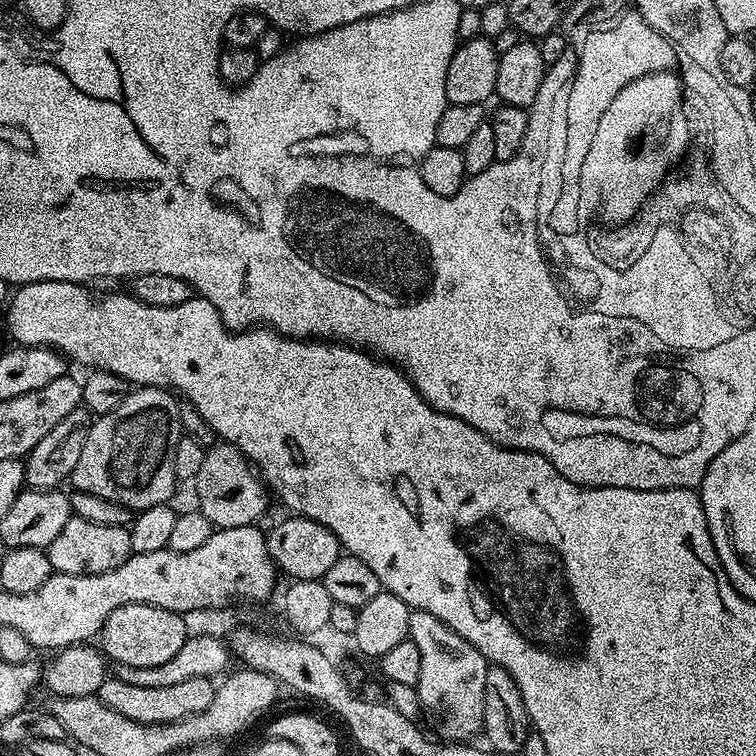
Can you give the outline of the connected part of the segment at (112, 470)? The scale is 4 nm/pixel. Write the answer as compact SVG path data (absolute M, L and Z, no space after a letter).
M140 386L129 391L122 406L110 410L110 414L95 417L90 426L90 434L86 434L86 446L82 446L82 455L78 457L78 466L74 466L72 471L71 487L75 491L94 494L98 498L118 502L133 510L169 503L178 487L174 470L174 450L178 450L182 435L179 403L181 401L167 388Z

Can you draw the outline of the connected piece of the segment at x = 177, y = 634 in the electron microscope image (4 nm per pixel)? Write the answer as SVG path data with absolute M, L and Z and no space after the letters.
M127 604L118 606L114 614L104 619L104 628L98 637L99 647L113 665L162 666L186 642L190 629L183 615L162 606Z

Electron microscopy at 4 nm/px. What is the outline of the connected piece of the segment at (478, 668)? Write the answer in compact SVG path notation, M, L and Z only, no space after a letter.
M409 611L408 634L421 655L421 669L414 686L421 709L440 719L436 728L445 741L468 742L473 739L471 736L479 737L484 727L484 690L489 668L484 655L466 638L452 632L450 626L434 618L434 614Z

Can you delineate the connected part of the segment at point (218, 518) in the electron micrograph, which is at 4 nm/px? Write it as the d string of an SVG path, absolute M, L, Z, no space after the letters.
M216 442L202 458L202 470L198 470L194 481L196 496L200 499L198 511L210 518L213 529L233 528L256 524L260 516L269 511L270 492L258 475L248 457L227 442Z

